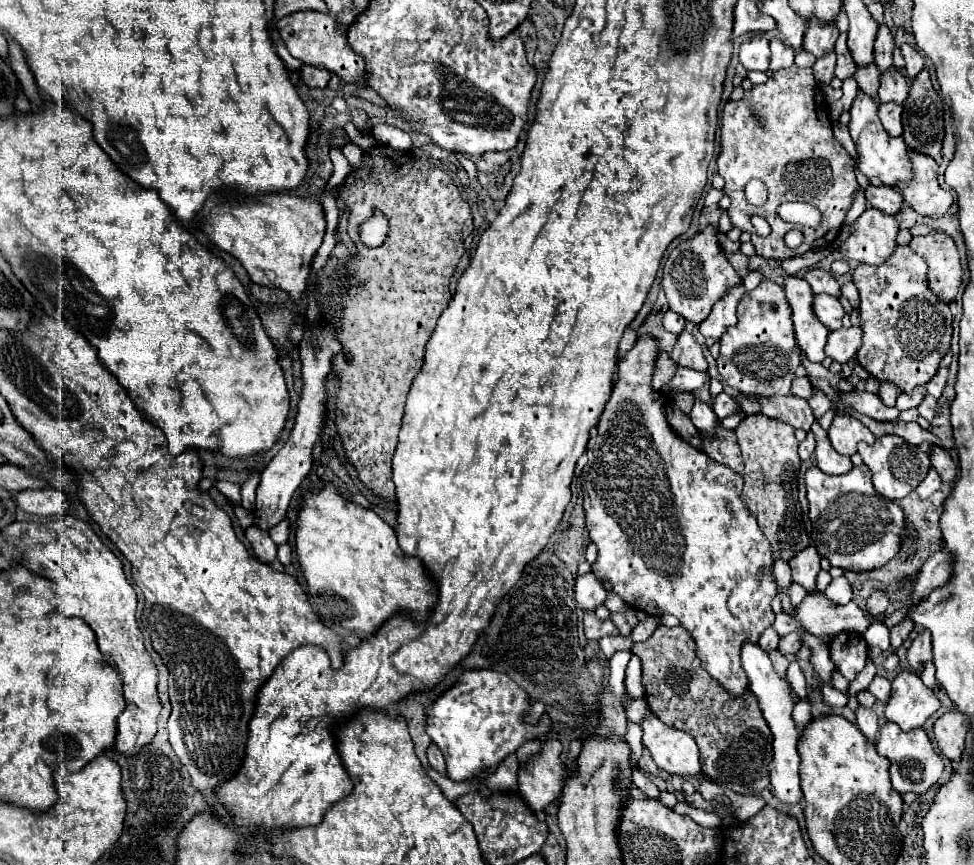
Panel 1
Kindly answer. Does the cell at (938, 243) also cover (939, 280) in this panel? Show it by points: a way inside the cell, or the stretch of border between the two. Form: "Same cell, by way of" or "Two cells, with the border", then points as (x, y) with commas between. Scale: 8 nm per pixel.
Same cell, by way of (938, 262)

